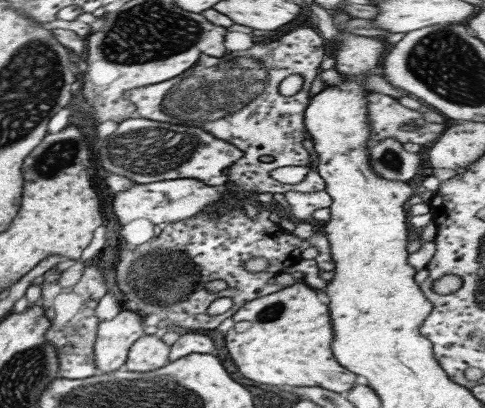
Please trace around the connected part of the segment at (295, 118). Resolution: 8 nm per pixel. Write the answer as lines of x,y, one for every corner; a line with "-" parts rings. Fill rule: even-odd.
298,27
285,34
280,34
279,39
259,41
249,49
231,52
231,59
205,59
205,63
197,63
197,67
189,67
189,71
176,75
171,79
149,85
125,90
125,99
133,103
139,118
150,119
163,123
183,123
199,125
203,131
209,132
215,139
230,143
241,151
241,157
225,170
227,181
222,185
231,191
251,191
259,193
282,193
295,190
309,193
325,189
324,181
316,173
307,173
303,180
290,186
277,182
269,176
269,171
285,165
309,166
311,153
301,146
302,139
310,139
305,126
303,126
303,111
311,99
309,86
316,76
319,63
326,56
325,41
311,27
-
299,74
303,76
303,87
295,93
285,97
279,95
279,82
287,75

